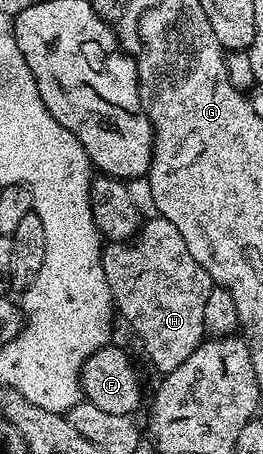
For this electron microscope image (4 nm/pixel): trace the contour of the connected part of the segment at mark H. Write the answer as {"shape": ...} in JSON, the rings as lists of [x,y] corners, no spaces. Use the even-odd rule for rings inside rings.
{"shape":[[[153,217],[143,221],[133,240],[110,242],[102,251],[102,267],[117,313],[126,317],[127,324],[138,333],[151,364],[159,370],[159,375],[165,376],[180,368],[180,364],[184,364],[184,360],[188,360],[188,356],[192,356],[207,337],[204,304],[208,304],[212,283],[208,272],[192,260],[192,252],[188,252],[188,244],[184,244],[184,236],[176,232],[176,227],[164,217]]]}

